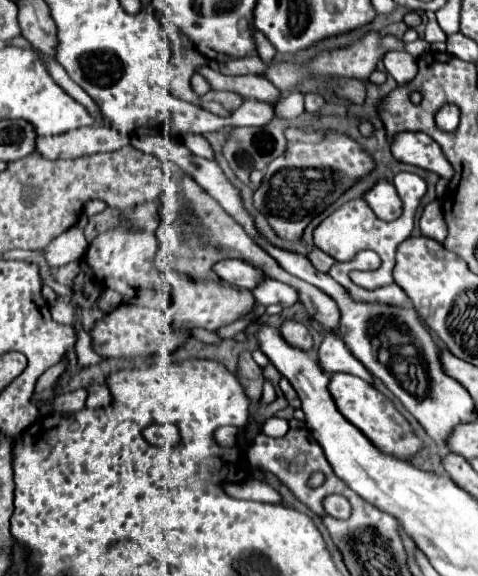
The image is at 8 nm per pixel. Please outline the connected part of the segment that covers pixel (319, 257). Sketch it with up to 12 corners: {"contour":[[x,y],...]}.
{"contour":[[319,248],[311,250],[309,260],[317,270],[329,272],[337,262]]}

